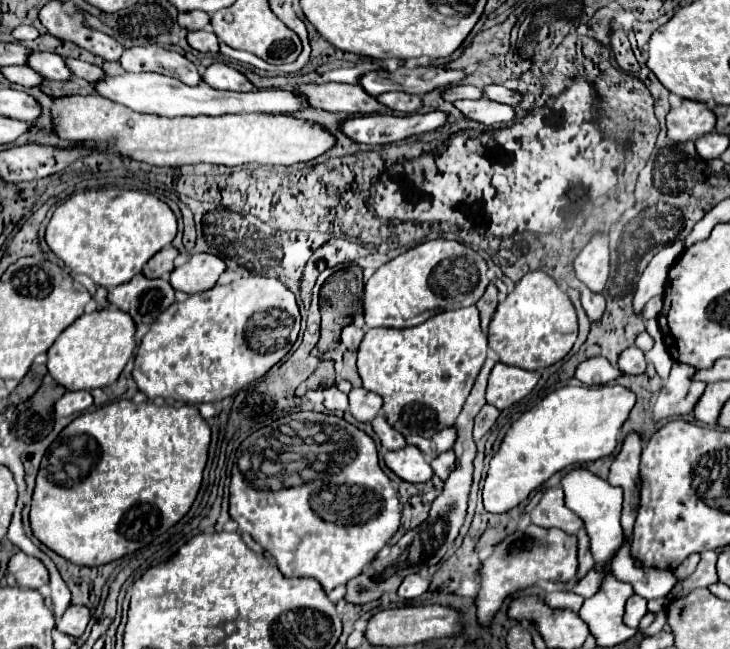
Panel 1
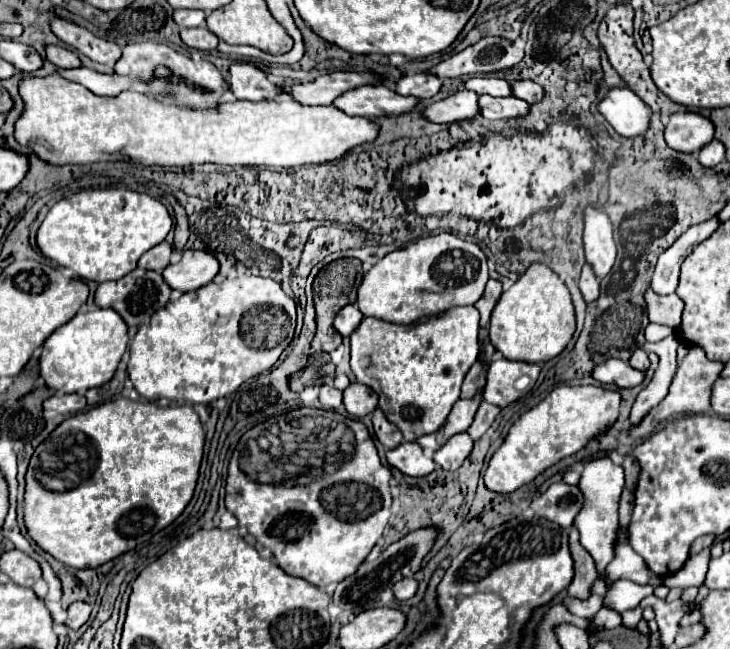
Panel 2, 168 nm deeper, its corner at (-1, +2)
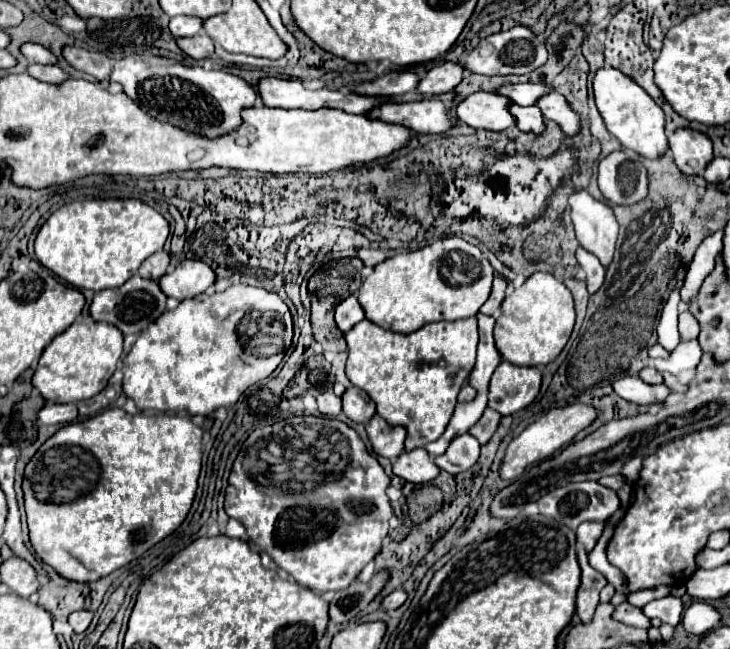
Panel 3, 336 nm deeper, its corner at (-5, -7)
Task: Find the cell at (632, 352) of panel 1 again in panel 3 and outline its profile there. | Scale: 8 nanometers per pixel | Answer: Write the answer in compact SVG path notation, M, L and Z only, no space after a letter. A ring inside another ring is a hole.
M646 367L646 369L642 369L640 371L640 379L644 381L644 383L650 383L650 385L660 385L664 379L662 379L662 375L654 369L654 367Z

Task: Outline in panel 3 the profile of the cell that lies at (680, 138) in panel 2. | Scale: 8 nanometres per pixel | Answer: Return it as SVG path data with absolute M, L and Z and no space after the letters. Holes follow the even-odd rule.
M678 129L670 137L670 151L674 153L678 169L686 175L702 175L714 159L712 141L694 129Z

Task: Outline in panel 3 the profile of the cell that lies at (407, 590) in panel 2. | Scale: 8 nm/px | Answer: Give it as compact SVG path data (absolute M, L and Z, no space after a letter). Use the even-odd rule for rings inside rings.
M396 589L396 591L392 591L390 595L386 595L386 597L382 599L380 607L382 607L384 611L390 611L390 609L398 609L404 601L406 601L406 591L404 591L404 589Z

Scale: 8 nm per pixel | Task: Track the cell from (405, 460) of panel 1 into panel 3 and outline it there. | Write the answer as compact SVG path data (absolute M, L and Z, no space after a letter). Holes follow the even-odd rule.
M426 449L404 451L394 463L394 475L410 481L410 483L428 483L436 479L440 469L434 465Z

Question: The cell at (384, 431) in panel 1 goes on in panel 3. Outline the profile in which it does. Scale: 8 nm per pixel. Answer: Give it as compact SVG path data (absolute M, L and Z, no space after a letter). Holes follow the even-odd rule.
M374 415L366 423L366 433L368 433L368 439L376 455L390 457L390 461L394 461L404 451L406 429L390 427L380 415Z

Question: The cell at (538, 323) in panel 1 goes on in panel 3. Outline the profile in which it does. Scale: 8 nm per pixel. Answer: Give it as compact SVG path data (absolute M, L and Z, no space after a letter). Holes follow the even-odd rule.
M534 273L520 289L514 289L500 307L494 327L494 339L500 355L514 365L546 365L566 345L574 327L574 301L568 287L554 279L552 273Z

